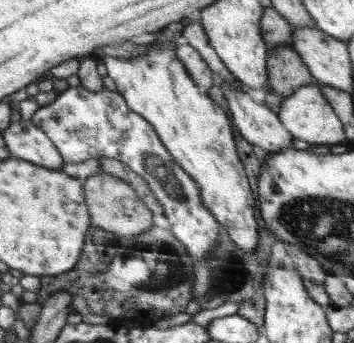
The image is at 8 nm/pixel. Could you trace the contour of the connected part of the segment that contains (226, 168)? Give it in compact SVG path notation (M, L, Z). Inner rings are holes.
M185 18L181 21L173 21L173 23L169 23L168 26L161 28L156 33L151 34L149 37L152 40L151 45L148 47L148 50L142 56L135 56L134 58L116 58L111 56L105 56L103 61L104 65L107 69L108 76L115 82L116 91L123 95L124 100L127 104L133 109L136 110L137 113L141 114L141 117L144 117L147 121L149 121L160 140L164 143L165 147L169 149L174 157L174 160L177 161L179 165L197 182L197 185L200 185L200 193L202 197L202 202L204 203L205 207L209 209L211 213L215 217L217 217L218 221L221 225L224 226L225 233L241 248L245 251L252 252L256 245L259 244L259 231L260 226L258 225L258 221L256 218L257 210L256 210L256 195L252 192L252 188L249 185L247 174L245 173L245 168L237 155L237 148L235 145L235 140L233 137L233 128L232 128L232 120L230 120L225 113L225 110L220 106L217 105L209 97L208 90L202 89L199 87L196 82L194 81L193 77L189 76L189 73L185 71L185 66L183 62L178 58L177 55L177 39L181 37L181 31L184 31L184 27L186 26L189 18Z

